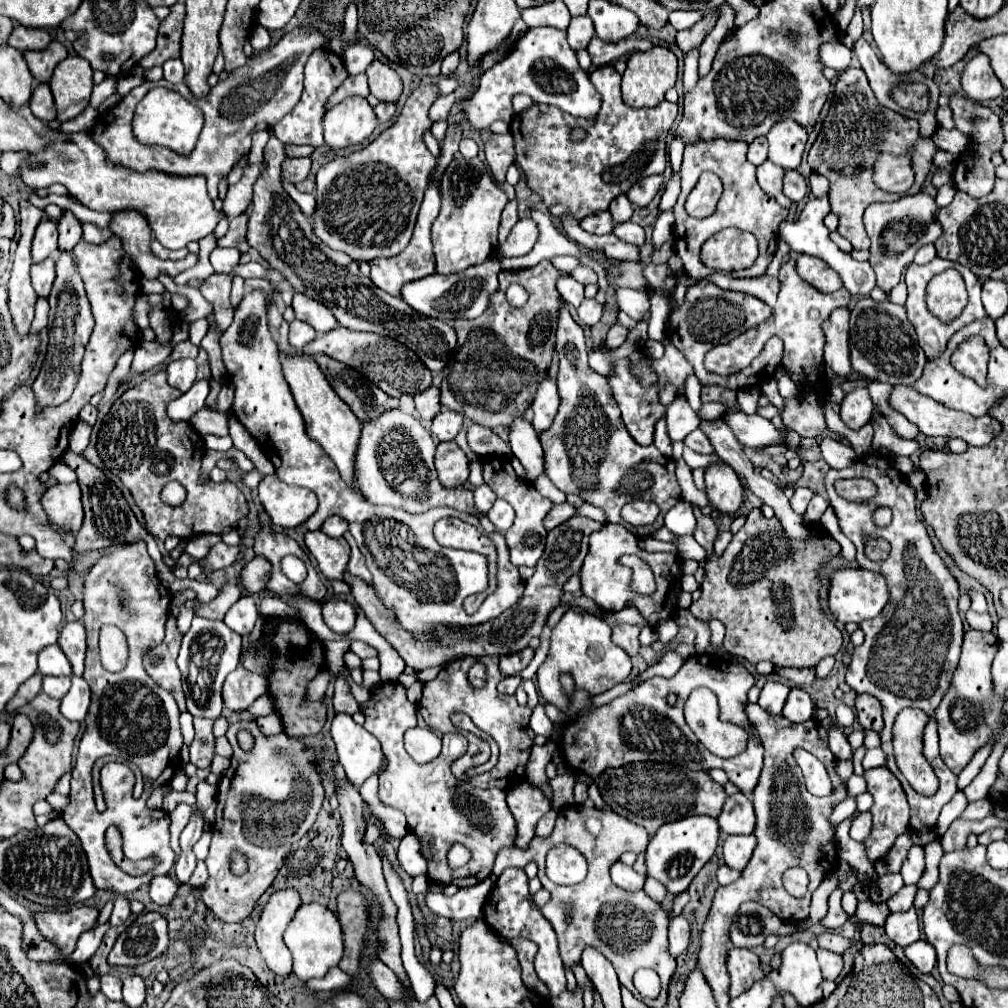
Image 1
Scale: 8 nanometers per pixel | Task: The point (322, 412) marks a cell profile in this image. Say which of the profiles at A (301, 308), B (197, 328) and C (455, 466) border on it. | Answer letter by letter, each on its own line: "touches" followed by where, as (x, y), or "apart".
A: apart
B: apart
C: apart

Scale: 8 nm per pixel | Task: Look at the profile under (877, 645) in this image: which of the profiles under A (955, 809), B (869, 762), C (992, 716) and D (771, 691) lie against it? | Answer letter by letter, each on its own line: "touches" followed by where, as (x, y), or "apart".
A: touches (942, 807)
B: touches (885, 755)
C: touches (953, 674)
D: apart

